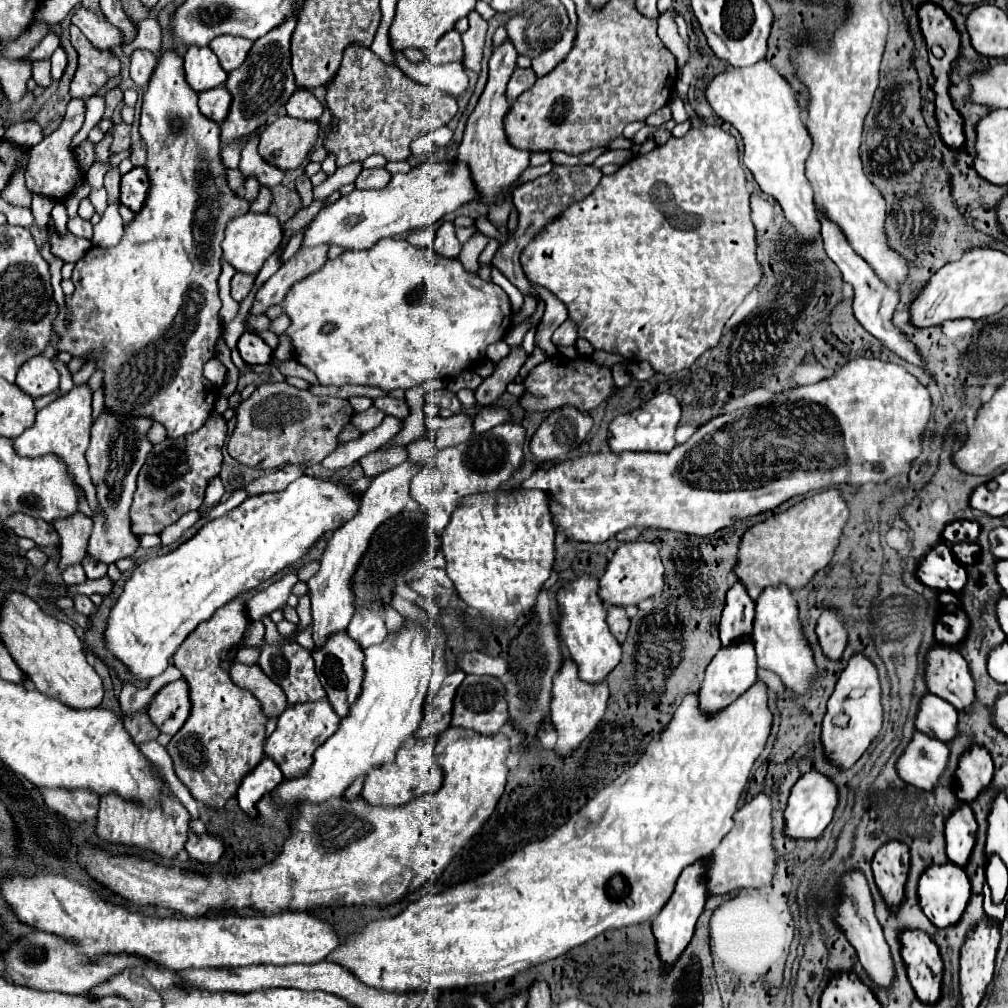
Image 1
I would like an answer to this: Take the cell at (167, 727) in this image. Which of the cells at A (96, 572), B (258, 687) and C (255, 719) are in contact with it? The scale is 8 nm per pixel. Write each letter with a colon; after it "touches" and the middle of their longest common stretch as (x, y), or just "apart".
A: apart
B: apart
C: touches (190, 705)

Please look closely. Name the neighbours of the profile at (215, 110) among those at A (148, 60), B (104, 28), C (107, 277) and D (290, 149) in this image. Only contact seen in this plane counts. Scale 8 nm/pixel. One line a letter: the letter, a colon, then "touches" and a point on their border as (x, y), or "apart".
A: apart
B: apart
C: touches (203, 113)
D: apart

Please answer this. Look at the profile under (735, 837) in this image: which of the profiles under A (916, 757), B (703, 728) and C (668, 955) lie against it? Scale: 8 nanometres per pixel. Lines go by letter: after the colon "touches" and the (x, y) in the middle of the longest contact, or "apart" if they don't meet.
A: apart
B: touches (728, 832)
C: touches (705, 878)

